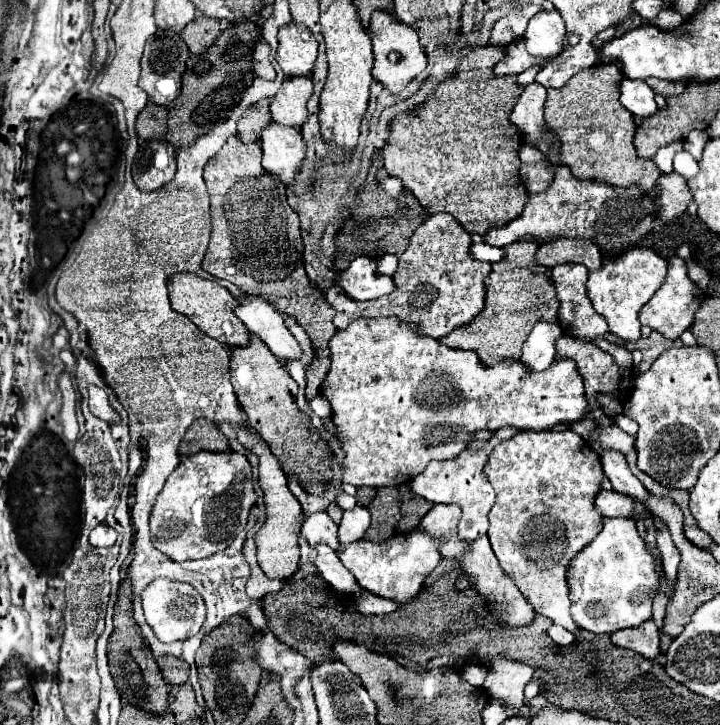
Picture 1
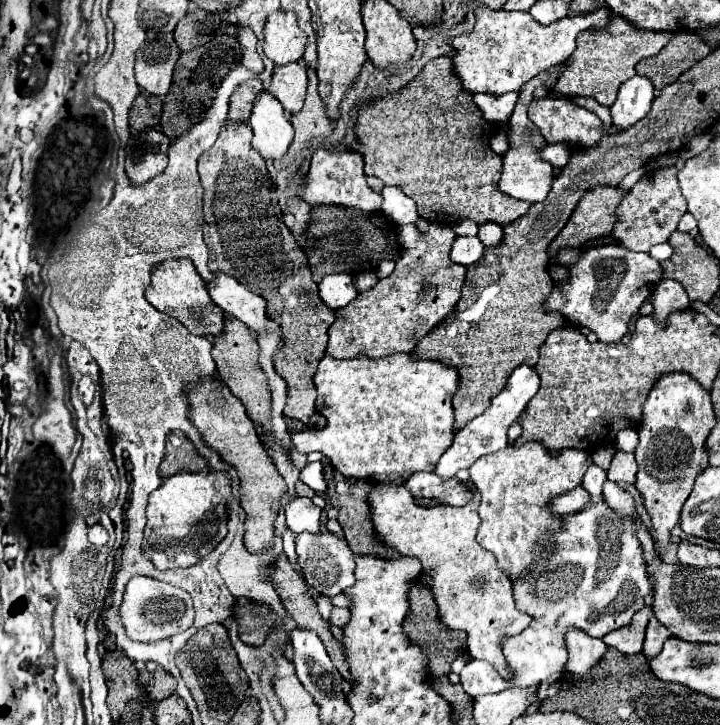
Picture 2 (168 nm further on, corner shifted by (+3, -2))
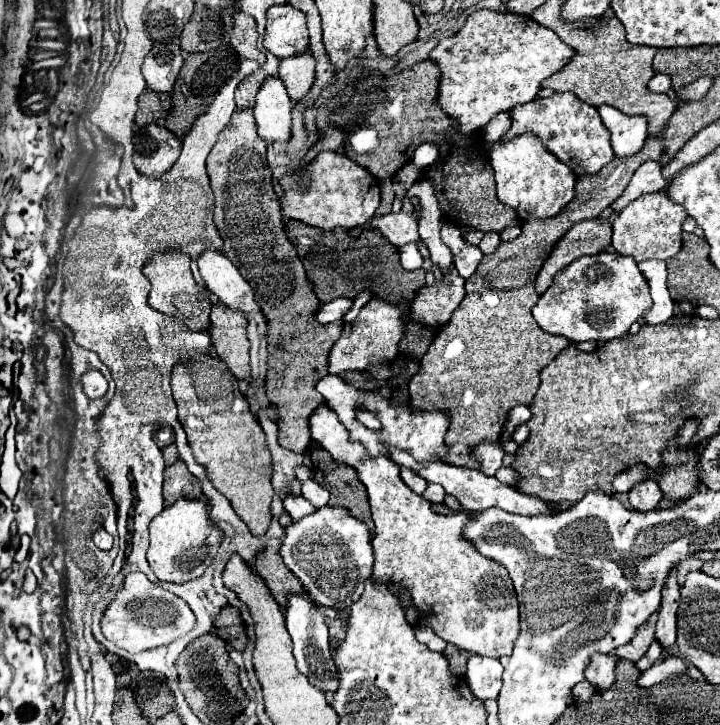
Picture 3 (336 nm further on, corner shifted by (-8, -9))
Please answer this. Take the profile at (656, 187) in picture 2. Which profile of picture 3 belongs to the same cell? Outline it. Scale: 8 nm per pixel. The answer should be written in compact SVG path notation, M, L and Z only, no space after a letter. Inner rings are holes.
M665 190L645 194L633 202L629 202L619 216L613 218L613 248L623 256L633 256L637 262L643 260L667 260L681 250L681 234L683 222L687 218L687 210L677 202L671 202Z

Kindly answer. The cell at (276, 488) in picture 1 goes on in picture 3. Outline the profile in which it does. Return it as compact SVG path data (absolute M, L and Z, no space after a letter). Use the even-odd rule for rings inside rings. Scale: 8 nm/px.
M215 350L207 354L195 354L185 366L175 366L171 374L173 398L179 408L179 422L183 424L187 438L191 442L195 460L207 468L207 474L213 486L225 494L237 512L237 516L249 526L253 536L263 536L271 524L271 500L273 500L273 484L271 484L271 466L273 458L265 444L265 432L261 430L257 418L249 410L249 402L239 388L239 380L227 370L227 366L219 360Z

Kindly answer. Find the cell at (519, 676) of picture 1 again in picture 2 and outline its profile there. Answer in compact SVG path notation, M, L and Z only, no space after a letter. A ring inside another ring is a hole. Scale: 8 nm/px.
M374 483L374 489L368 493L368 503L378 541L396 549L402 557L420 559L422 571L418 581L430 587L438 605L440 621L452 631L466 631L470 655L490 661L502 679L508 681L508 669L504 667L500 645L506 637L522 633L532 617L516 609L512 581L498 569L494 555L484 551L476 541L480 525L480 494L476 493L474 499L463 507L422 507L414 501L406 485Z

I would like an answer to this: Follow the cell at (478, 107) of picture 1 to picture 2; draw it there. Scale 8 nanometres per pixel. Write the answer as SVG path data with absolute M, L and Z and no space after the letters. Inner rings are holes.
M438 57L438 59L428 61L428 63L422 67L422 71L420 71L406 87L388 93L388 105L382 107L382 103L378 103L378 105L380 105L380 107L378 107L378 113L376 113L376 105L374 105L374 107L372 107L372 105L374 105L372 101L364 103L364 111L362 111L362 131L356 131L358 143L362 145L362 147L360 147L360 155L364 157L364 163L366 163L366 175L374 175L374 177L382 179L384 185L394 185L394 187L402 189L404 195L408 195L410 199L416 201L416 205L418 205L418 215L420 215L420 217L424 217L424 219L428 219L428 221L432 221L432 223L444 223L444 225L448 225L448 227L454 225L454 223L460 223L460 221L464 221L464 219L470 219L470 221L474 221L474 223L478 223L478 225L480 225L480 223L488 223L488 221L498 223L498 225L508 225L508 223L516 221L518 217L522 217L522 215L528 211L530 203L524 203L524 201L520 201L520 199L512 199L512 197L508 197L508 195L504 195L504 193L498 191L498 179L500 179L500 173L502 173L502 161L500 161L500 155L496 155L496 153L490 149L490 139L492 139L494 133L496 133L496 125L492 125L492 123L488 123L488 121L482 119L482 113L480 113L480 109L474 105L472 95L460 87L460 79L452 73L452 59L450 59L450 57Z

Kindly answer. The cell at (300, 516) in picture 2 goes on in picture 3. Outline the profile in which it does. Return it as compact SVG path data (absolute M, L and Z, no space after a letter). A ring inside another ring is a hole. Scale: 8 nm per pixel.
M289 494L285 500L283 500L283 506L287 510L287 514L293 518L293 520L301 520L305 518L305 514L313 514L317 512L317 508L305 500L303 496L295 496L295 494Z

